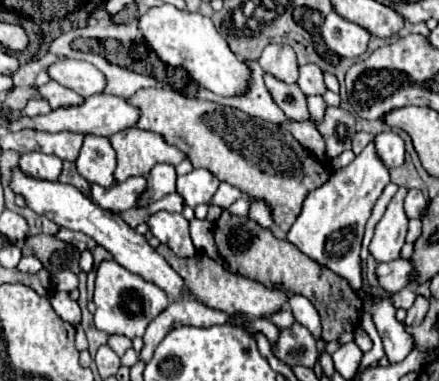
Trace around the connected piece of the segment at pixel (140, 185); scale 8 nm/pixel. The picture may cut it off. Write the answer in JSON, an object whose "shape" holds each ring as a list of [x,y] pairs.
{"shape":[[[143,176],[127,178],[125,182],[113,182],[111,188],[103,188],[99,184],[91,184],[89,198],[97,206],[119,214],[119,212],[135,208],[135,202],[137,202],[139,194],[143,192],[145,184],[147,184],[147,178],[143,178]]]}

